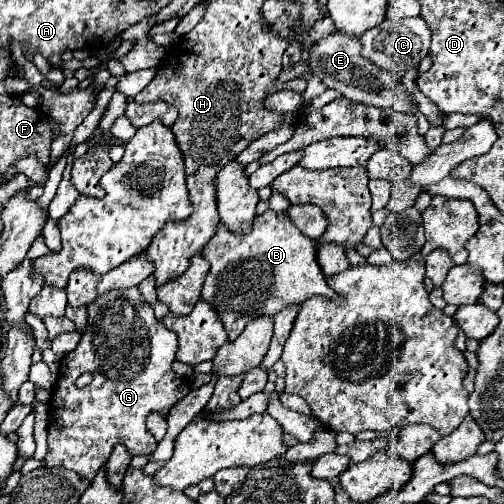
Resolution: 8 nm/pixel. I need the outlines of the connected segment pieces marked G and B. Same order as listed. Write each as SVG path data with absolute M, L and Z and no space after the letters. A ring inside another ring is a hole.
M137 286L125 288L125 290L109 290L109 292L105 292L105 294L99 296L93 304L87 306L87 312L89 312L89 318L87 318L87 328L85 328L85 332L83 332L83 336L81 336L81 342L77 344L75 350L71 350L71 352L61 360L59 378L57 378L57 384L55 384L55 388L51 390L51 398L49 398L49 402L47 402L47 406L49 406L49 454L47 454L47 458L45 458L45 466L49 466L49 468L61 466L61 468L67 468L67 470L77 472L77 474L79 474L81 478L85 478L85 480L93 480L95 474L99 472L99 468L101 468L101 466L105 464L105 460L109 458L109 452L113 450L115 444L125 444L125 448L129 450L131 456L147 456L147 454L151 454L151 452L155 450L155 446L157 446L157 440L155 440L153 434L145 428L145 418L147 418L149 414L153 414L153 412L157 412L157 414L161 414L161 416L167 416L169 410L171 410L181 398L185 398L185 396L189 394L191 386L189 386L187 380L179 378L179 376L171 370L171 364L175 362L175 350L177 350L177 336L175 336L175 332L169 332L163 324L159 324L159 322L155 320L153 306L149 306L147 302L143 302L143 298L141 298ZM85 372L91 372L91 374L93 374L93 380L91 380L89 386L77 388L77 386L75 386L75 380L77 380L81 374L85 374Z
M267 210L265 214L255 216L253 230L241 236L219 226L205 246L203 258L211 268L203 282L201 298L213 304L229 340L237 338L247 322L261 316L275 316L283 308L301 304L311 296L323 296L329 300L341 298L327 286L317 262L315 242L301 234L285 212L277 214Z

